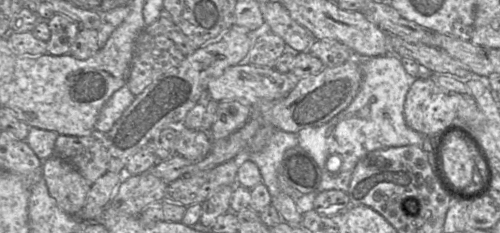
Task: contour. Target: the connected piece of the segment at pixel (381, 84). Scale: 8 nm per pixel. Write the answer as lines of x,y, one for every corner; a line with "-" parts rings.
387,54
360,58
360,67
361,85
349,106
327,123
297,133
298,145
313,157
321,171
318,188
314,192
296,197
296,205
301,214
314,209
314,200
323,191
333,189
346,192
357,162
372,151
418,145
429,152
430,157
437,163
435,149
439,141
429,141
429,138
406,124
403,114
404,103
415,77
406,72
400,57

